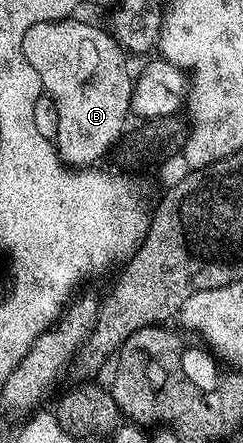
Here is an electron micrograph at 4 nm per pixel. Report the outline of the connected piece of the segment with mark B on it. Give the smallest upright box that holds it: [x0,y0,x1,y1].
[23,20,133,167]

